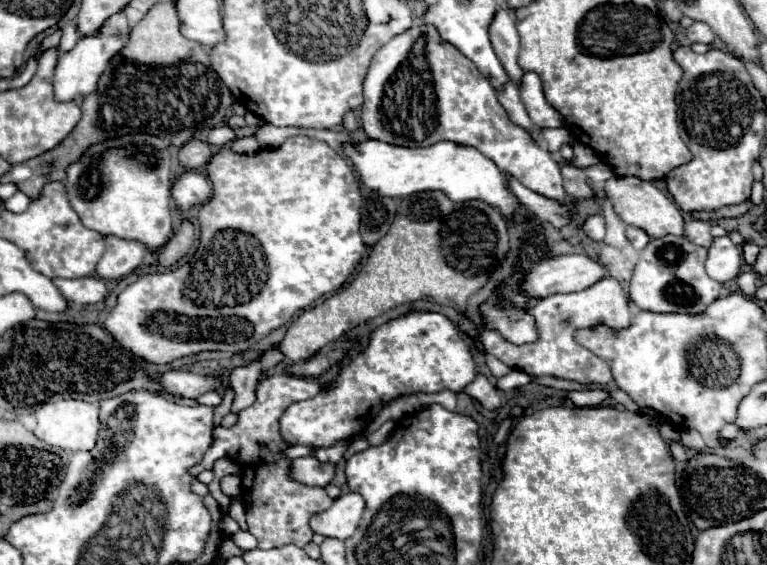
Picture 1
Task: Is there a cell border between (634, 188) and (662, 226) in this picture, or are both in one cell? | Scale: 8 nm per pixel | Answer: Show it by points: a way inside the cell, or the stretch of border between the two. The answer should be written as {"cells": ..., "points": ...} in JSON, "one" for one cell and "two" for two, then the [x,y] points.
{"cells":"one","points":[[650,206]]}

